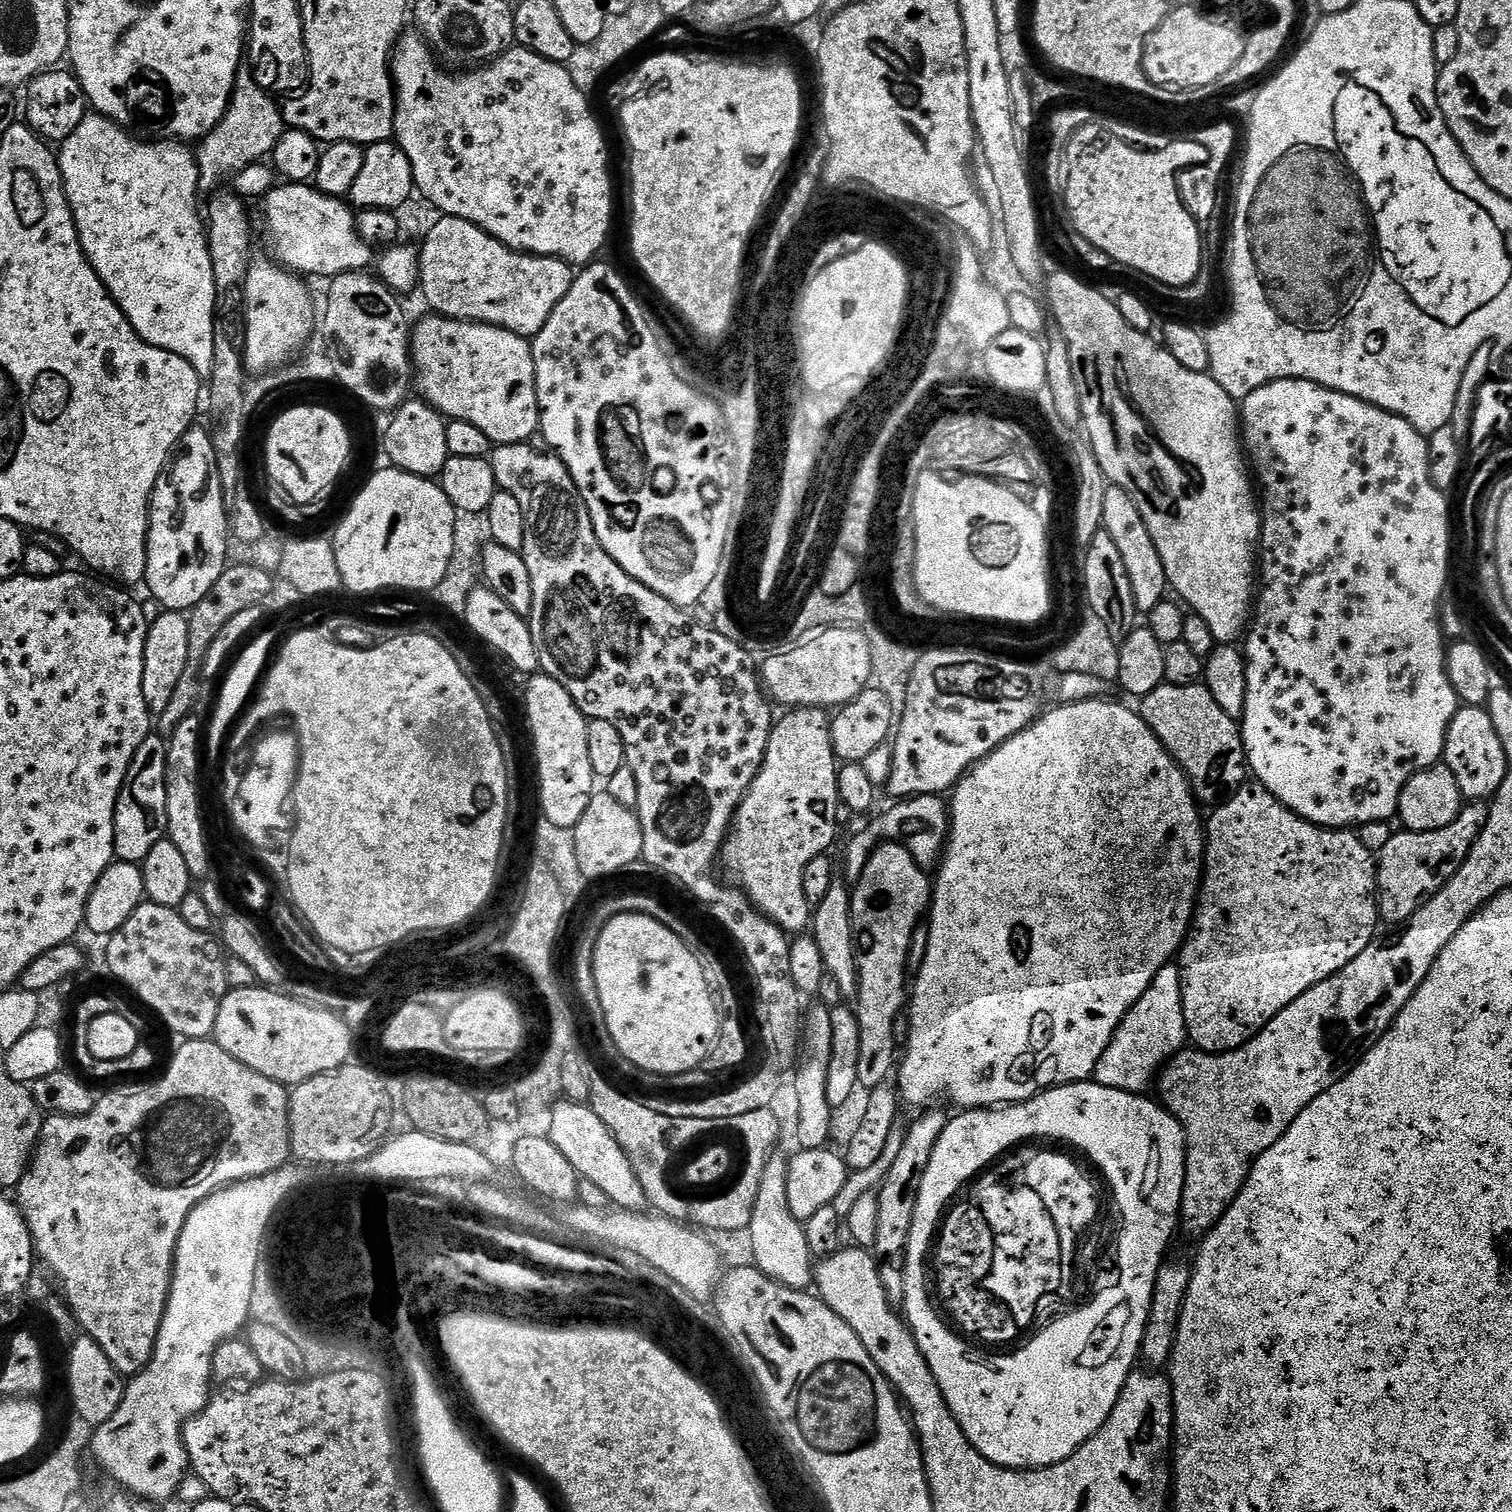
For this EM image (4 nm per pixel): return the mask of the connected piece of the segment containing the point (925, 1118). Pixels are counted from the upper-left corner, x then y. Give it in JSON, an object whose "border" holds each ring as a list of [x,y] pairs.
{"border":[[[928,1110],[915,1121],[909,1123],[908,1136],[895,1159],[894,1166],[886,1174],[885,1180],[878,1187],[878,1230],[877,1240],[870,1249],[878,1266],[878,1278],[882,1278],[882,1286],[886,1290],[886,1298],[893,1306],[903,1305],[906,1294],[906,1254],[910,1242],[910,1230],[914,1226],[914,1210],[918,1202],[920,1188],[925,1183],[926,1166],[930,1166],[930,1154],[934,1154],[934,1146],[938,1138],[942,1138],[942,1130],[948,1125],[949,1113]]]}

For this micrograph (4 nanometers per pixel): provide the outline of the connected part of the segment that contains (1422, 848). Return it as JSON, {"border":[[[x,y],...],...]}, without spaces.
{"border":[[[1469,803],[1461,809],[1457,819],[1450,822],[1448,826],[1430,833],[1414,833],[1405,830],[1402,833],[1392,835],[1390,842],[1386,842],[1386,846],[1382,846],[1376,865],[1376,890],[1378,893],[1376,904],[1380,908],[1380,918],[1385,925],[1387,923],[1392,924],[1388,926],[1404,925],[1426,901],[1434,898],[1438,894],[1438,890],[1442,890],[1442,886],[1446,886],[1446,882],[1450,882],[1450,878],[1454,878],[1454,874],[1466,862],[1474,842],[1486,826],[1488,810],[1487,803]]]}

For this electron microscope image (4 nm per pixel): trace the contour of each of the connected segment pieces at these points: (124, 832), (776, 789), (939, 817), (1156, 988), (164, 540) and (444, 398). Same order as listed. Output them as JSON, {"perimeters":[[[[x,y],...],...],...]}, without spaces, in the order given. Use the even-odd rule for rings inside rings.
{"perimeters":[[[[150,734],[142,742],[142,746],[138,746],[138,750],[130,762],[114,814],[114,850],[117,861],[126,864],[140,864],[146,858],[146,854],[150,854],[150,850],[154,850],[154,846],[158,846],[158,842],[167,837],[166,760],[168,743],[169,741],[165,737]]],[[[793,708],[785,711],[785,716],[775,721],[772,725],[772,733],[768,739],[766,746],[766,754],[762,766],[758,770],[758,774],[754,778],[754,782],[748,787],[748,793],[742,798],[742,802],[736,811],[736,819],[732,822],[732,827],[728,830],[728,838],[724,841],[723,848],[720,849],[718,857],[719,867],[724,868],[723,875],[729,876],[731,883],[735,887],[741,889],[747,896],[750,903],[755,906],[763,916],[770,918],[777,924],[783,932],[789,934],[804,934],[809,931],[813,905],[808,903],[806,898],[806,890],[802,890],[802,873],[806,870],[806,865],[814,862],[814,858],[825,855],[829,851],[828,847],[836,840],[836,823],[840,820],[840,812],[842,813],[842,801],[839,794],[839,774],[838,761],[834,750],[832,749],[832,721],[829,713],[823,708]]],[[[939,795],[913,796],[893,803],[896,805],[889,812],[882,813],[865,832],[858,833],[849,842],[848,849],[844,852],[844,868],[842,864],[843,875],[852,882],[859,880],[866,862],[872,857],[872,853],[880,847],[882,842],[895,842],[904,845],[904,849],[916,859],[916,863],[921,868],[925,870],[931,869],[941,859],[950,827],[949,805],[945,801],[943,804],[940,800],[943,799]],[[918,822],[921,822],[926,828],[924,832],[908,832],[902,828],[906,824],[916,824]]],[[[1175,963],[1167,964],[1158,972],[1158,978],[1150,984],[1150,990],[1134,1002],[1134,1006],[1122,1018],[1114,1038],[1110,1038],[1110,1046],[1102,1050],[1102,1058],[1098,1058],[1098,1066],[1094,1073],[1095,1083],[1106,1086],[1110,1090],[1126,1090],[1127,1092],[1147,1093],[1148,1087],[1153,1087],[1154,1081],[1159,1077],[1163,1067],[1172,1057],[1185,1051],[1189,1043],[1188,1027],[1182,1006],[1182,978],[1180,969]]],[[[207,427],[188,428],[177,444],[177,453],[179,455],[173,459],[170,469],[160,474],[151,494],[143,583],[163,611],[187,613],[209,593],[229,563],[230,525],[228,509],[223,502],[222,478],[219,477],[220,457],[215,452],[211,431]]],[[[428,314],[425,320],[415,321],[410,347],[415,391],[420,391],[419,399],[431,404],[441,416],[478,426],[496,446],[523,444],[539,433],[534,358],[525,337],[493,324]]]]}

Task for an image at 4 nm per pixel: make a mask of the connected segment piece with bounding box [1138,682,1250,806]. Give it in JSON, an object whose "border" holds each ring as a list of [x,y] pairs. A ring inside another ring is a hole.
{"border":[[[1202,682],[1194,686],[1159,684],[1153,692],[1142,697],[1138,711],[1164,749],[1180,763],[1181,770],[1192,781],[1192,792],[1201,805],[1219,805],[1249,779],[1240,724],[1214,702],[1214,694],[1210,694]]]}

